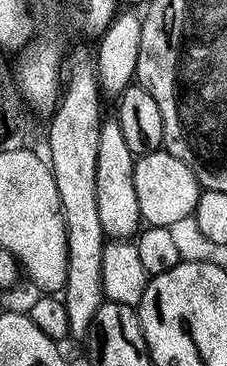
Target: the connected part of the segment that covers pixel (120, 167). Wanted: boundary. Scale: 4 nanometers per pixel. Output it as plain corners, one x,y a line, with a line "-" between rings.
113,117
106,118
102,122
99,135
95,188
103,234
110,240
128,240
138,232
141,225
140,205
137,203
136,185
132,179
135,162
134,154
125,144
118,120

